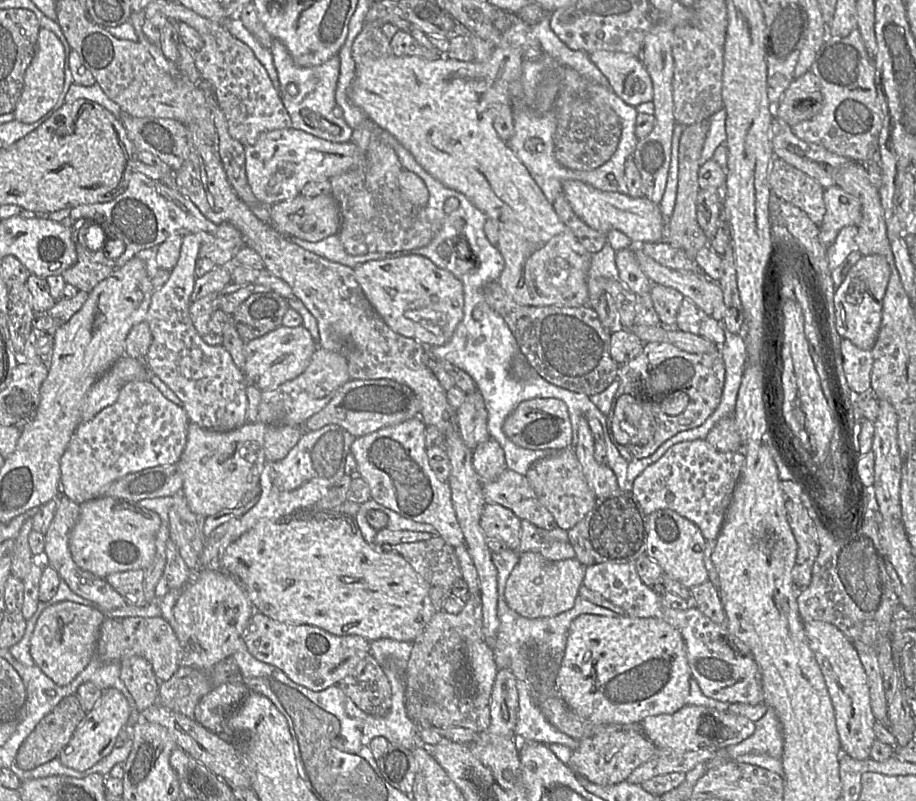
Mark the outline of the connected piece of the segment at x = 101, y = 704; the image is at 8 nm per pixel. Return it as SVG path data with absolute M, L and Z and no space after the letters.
M116 688L103 690L95 707L86 713L70 741L61 750L57 758L67 768L79 772L91 768L115 748L117 736L127 724L130 714L130 704L121 691Z

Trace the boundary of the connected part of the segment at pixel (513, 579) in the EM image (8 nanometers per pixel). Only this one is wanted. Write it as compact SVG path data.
M522 553L505 581L504 600L511 610L525 618L557 616L573 608L580 597L585 569L575 558L549 561L539 553Z

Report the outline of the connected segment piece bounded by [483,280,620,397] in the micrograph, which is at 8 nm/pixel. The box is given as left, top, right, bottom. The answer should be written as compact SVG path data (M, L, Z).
M498 280L485 286L483 296L506 322L519 351L535 374L547 382L592 397L617 379L620 365L610 355L610 333L591 307L520 305L505 292Z

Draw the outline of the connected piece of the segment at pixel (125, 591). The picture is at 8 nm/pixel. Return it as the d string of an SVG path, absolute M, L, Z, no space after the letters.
M129 570L115 572L105 579L124 599L129 607L142 607L146 605L144 595L145 570Z

